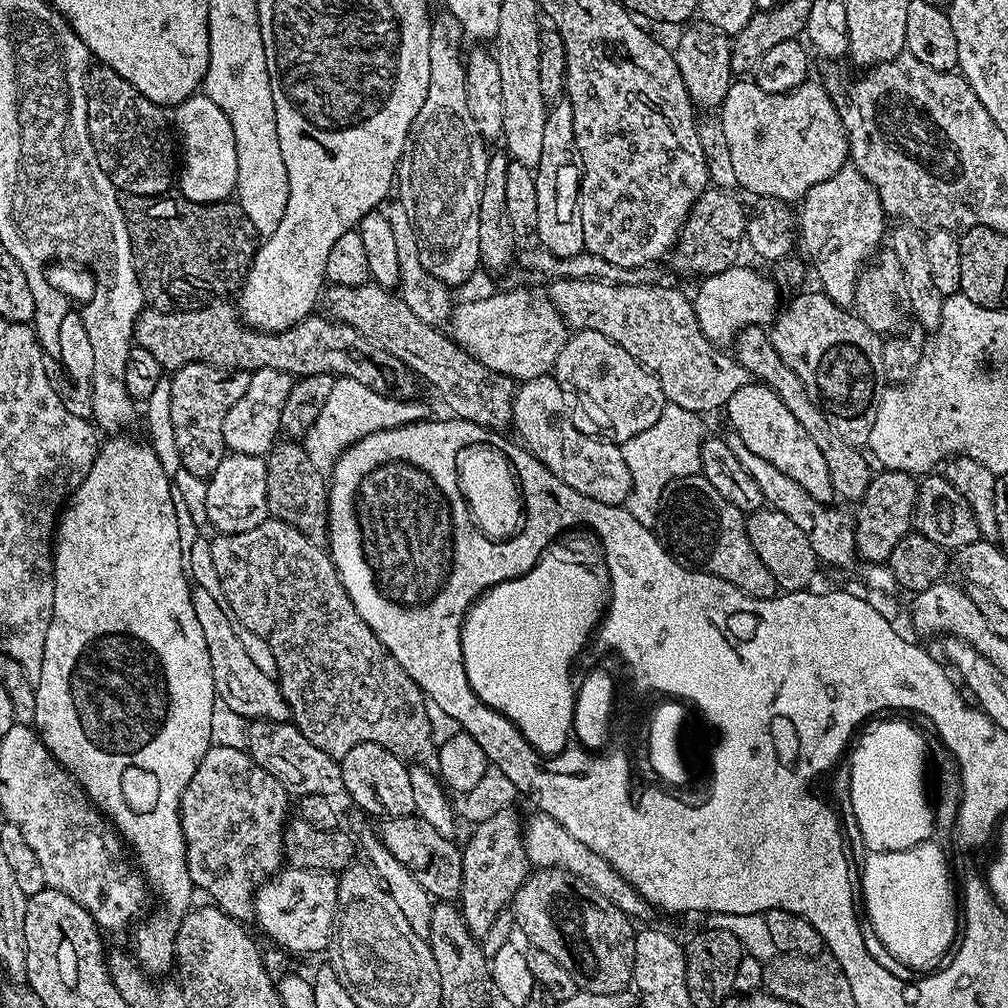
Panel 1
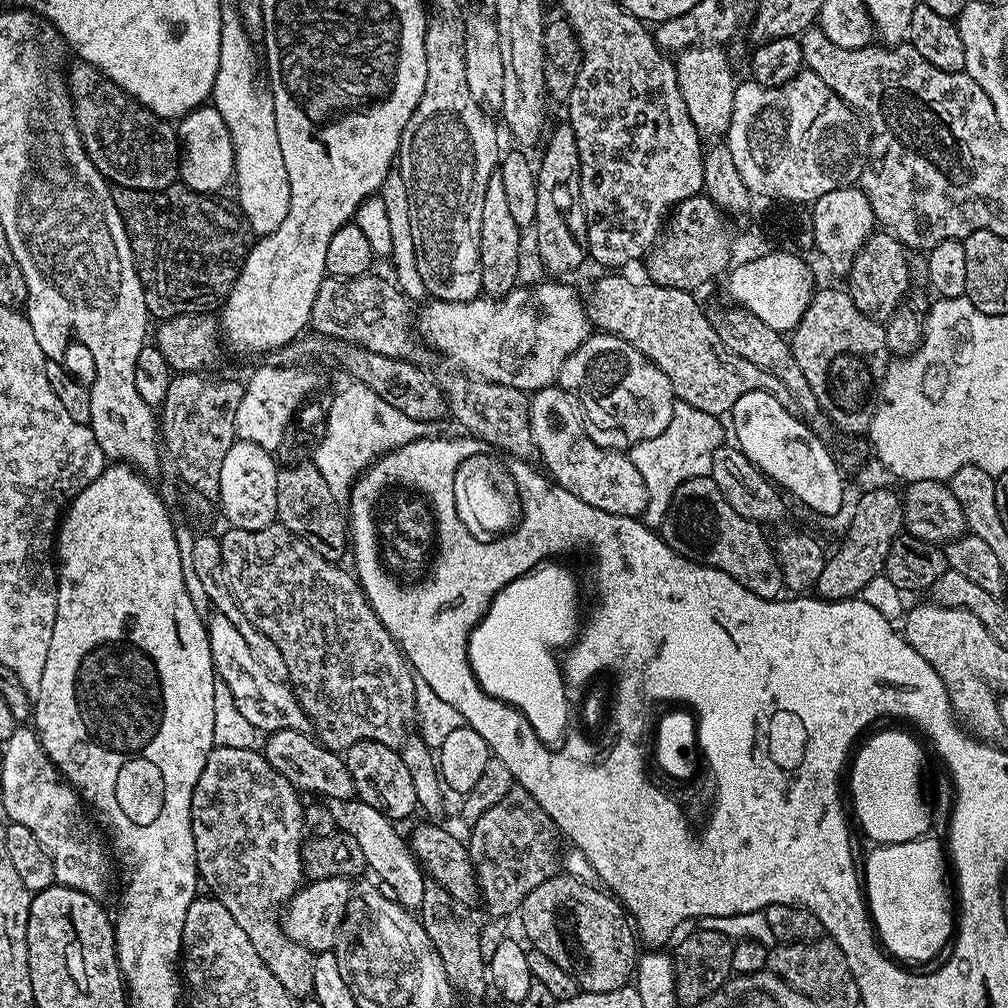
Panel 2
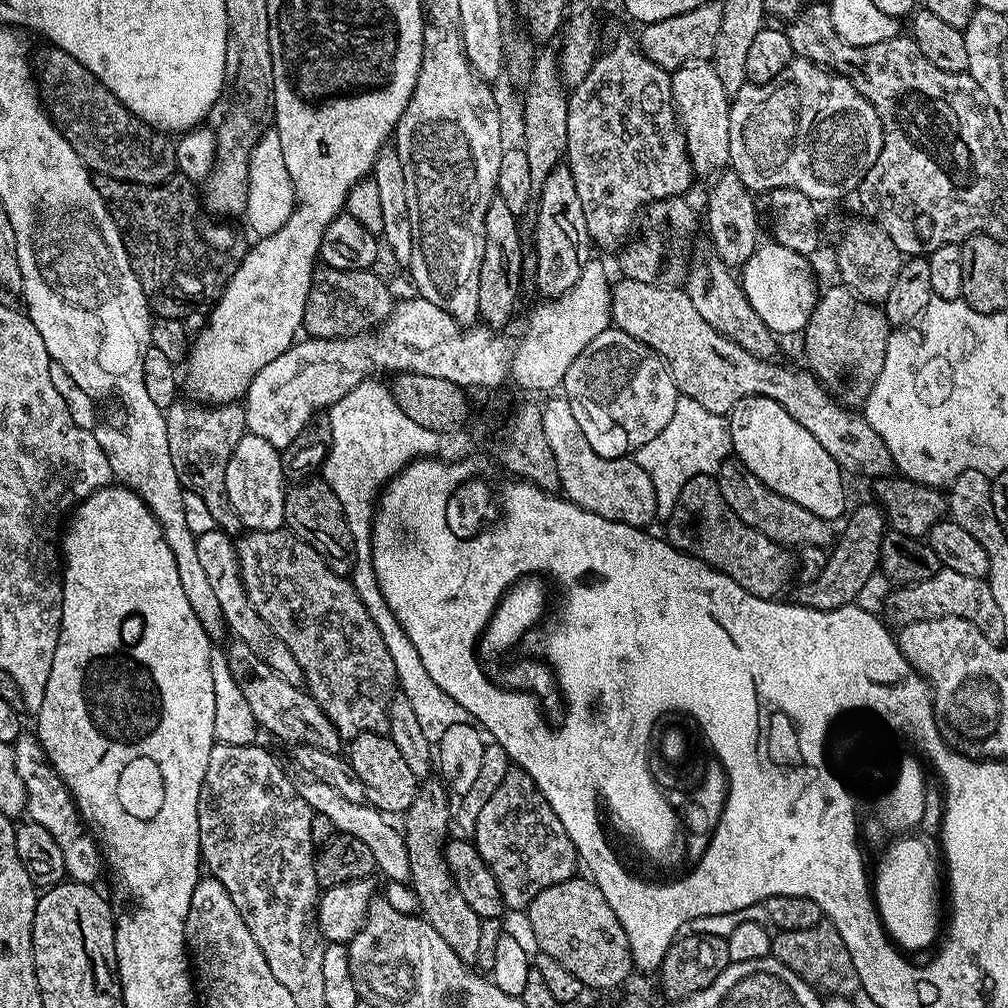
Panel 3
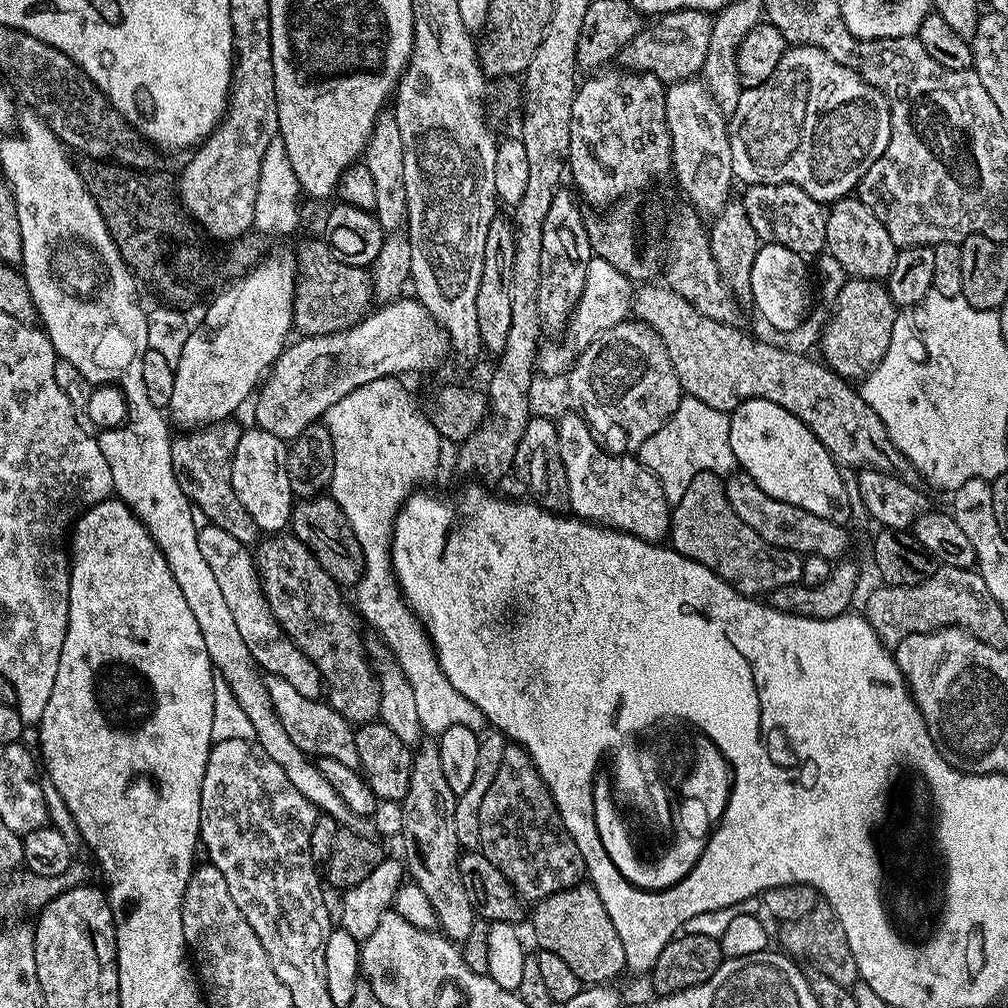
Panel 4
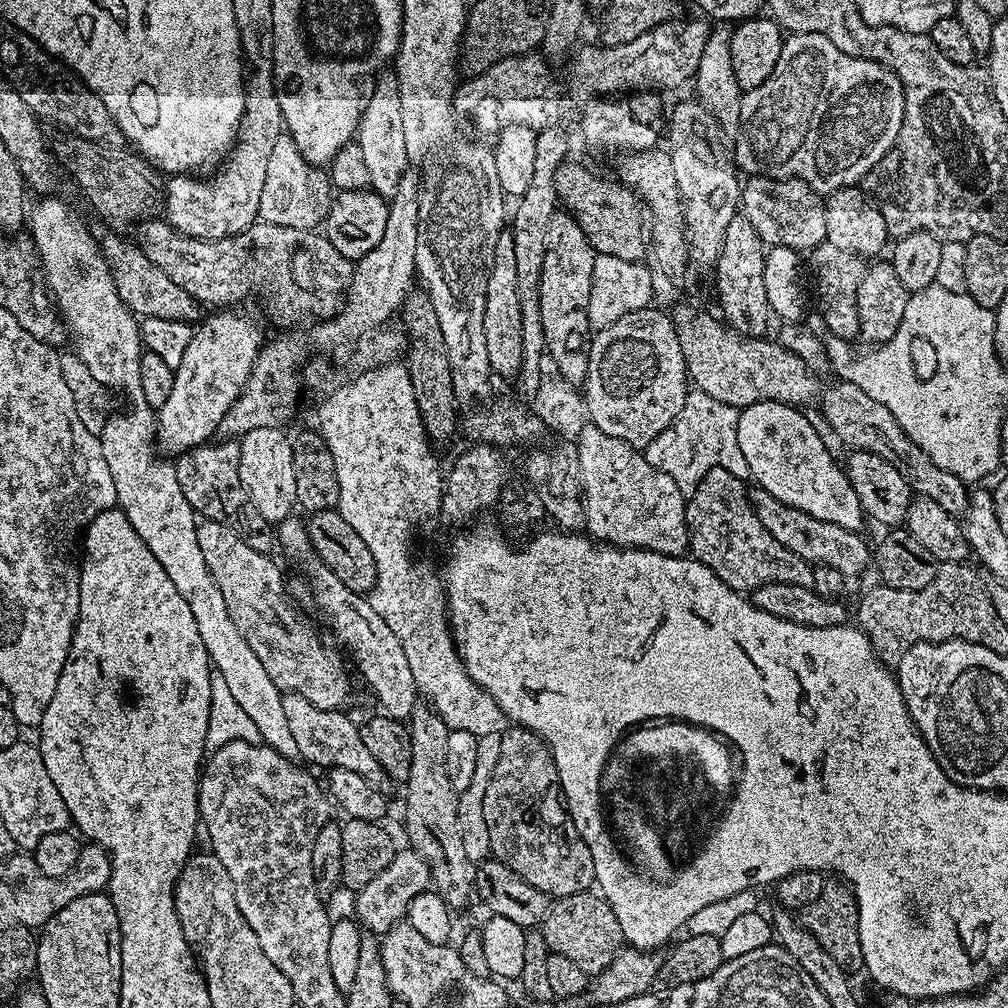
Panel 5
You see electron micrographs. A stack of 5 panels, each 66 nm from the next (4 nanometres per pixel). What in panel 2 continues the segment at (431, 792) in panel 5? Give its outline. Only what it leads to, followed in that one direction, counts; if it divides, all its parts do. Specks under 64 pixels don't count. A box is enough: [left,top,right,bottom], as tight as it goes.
[418,883,486,996]

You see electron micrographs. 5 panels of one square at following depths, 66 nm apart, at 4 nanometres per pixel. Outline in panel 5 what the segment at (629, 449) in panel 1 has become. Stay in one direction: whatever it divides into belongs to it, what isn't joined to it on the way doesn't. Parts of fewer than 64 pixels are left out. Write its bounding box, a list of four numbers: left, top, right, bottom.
[643,391,747,494]

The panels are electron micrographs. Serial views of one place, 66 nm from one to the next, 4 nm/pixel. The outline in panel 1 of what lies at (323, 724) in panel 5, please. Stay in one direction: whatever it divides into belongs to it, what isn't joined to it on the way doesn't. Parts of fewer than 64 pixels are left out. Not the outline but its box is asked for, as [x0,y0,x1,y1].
[192,587,290,724]

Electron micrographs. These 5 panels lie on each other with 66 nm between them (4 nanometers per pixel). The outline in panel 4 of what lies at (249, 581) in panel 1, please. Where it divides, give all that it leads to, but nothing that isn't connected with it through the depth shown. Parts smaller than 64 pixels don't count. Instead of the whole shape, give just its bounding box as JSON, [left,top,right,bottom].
[254,534,380,726]

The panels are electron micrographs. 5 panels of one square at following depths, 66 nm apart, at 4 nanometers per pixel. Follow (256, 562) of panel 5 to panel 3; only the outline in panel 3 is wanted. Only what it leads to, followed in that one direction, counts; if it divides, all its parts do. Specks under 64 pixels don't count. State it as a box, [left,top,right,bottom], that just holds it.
[196,530,304,686]

